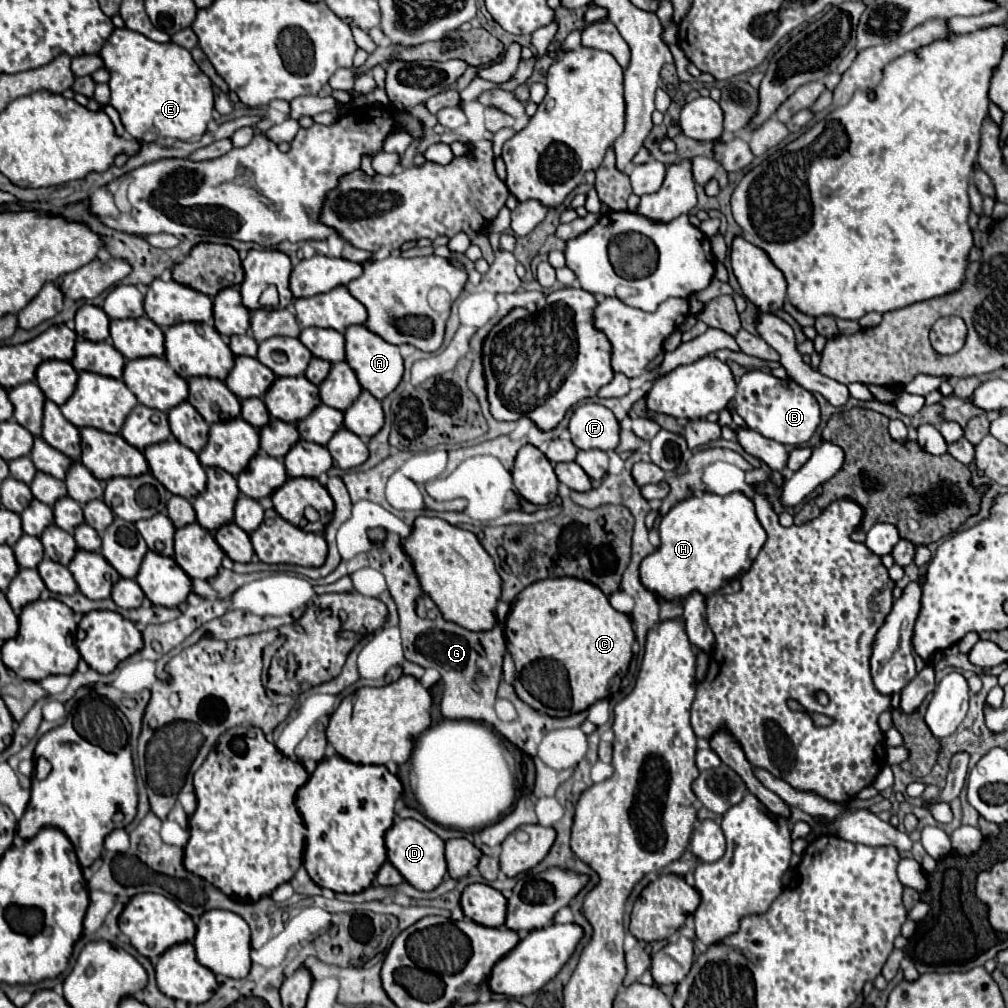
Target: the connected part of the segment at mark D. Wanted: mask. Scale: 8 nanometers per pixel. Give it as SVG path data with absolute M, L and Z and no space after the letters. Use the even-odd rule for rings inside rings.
M401 819L399 823L395 823L385 833L385 847L387 847L389 863L385 863L375 877L375 883L381 887L395 887L395 885L403 883L403 879L405 879L419 891L431 891L441 883L443 875L447 873L443 841L433 831L429 831L423 823L419 823L415 819Z

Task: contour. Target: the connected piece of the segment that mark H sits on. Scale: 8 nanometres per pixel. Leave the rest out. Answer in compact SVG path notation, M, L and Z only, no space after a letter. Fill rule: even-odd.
M735 491L725 497L713 495L713 493L703 493L701 497L689 497L681 503L677 503L663 519L659 525L659 535L661 535L661 545L651 553L649 557L643 559L639 567L641 583L645 589L649 589L653 595L657 595L663 601L677 601L689 597L689 593L699 591L703 597L723 589L731 579L741 577L747 573L761 551L767 535L761 527L761 523L755 517L755 507L753 501L747 499L743 493Z

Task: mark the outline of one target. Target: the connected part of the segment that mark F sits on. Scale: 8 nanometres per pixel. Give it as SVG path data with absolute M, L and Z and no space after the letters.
M597 403L579 405L569 421L569 431L577 449L611 451L619 445L619 423L615 415Z

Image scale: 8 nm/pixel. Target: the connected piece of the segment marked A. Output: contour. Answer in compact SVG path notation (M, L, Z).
M351 325L345 333L345 347L347 347L347 363L357 373L357 379L365 391L369 391L379 401L385 399L401 381L403 377L403 357L397 345L387 343L377 333L369 331L365 325Z

